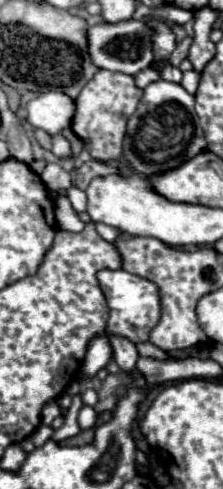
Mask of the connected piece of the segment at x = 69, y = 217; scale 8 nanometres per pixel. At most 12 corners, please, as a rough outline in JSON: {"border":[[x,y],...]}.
{"border":[[66,196],[56,198],[56,220],[62,230],[80,232],[78,220]]}

